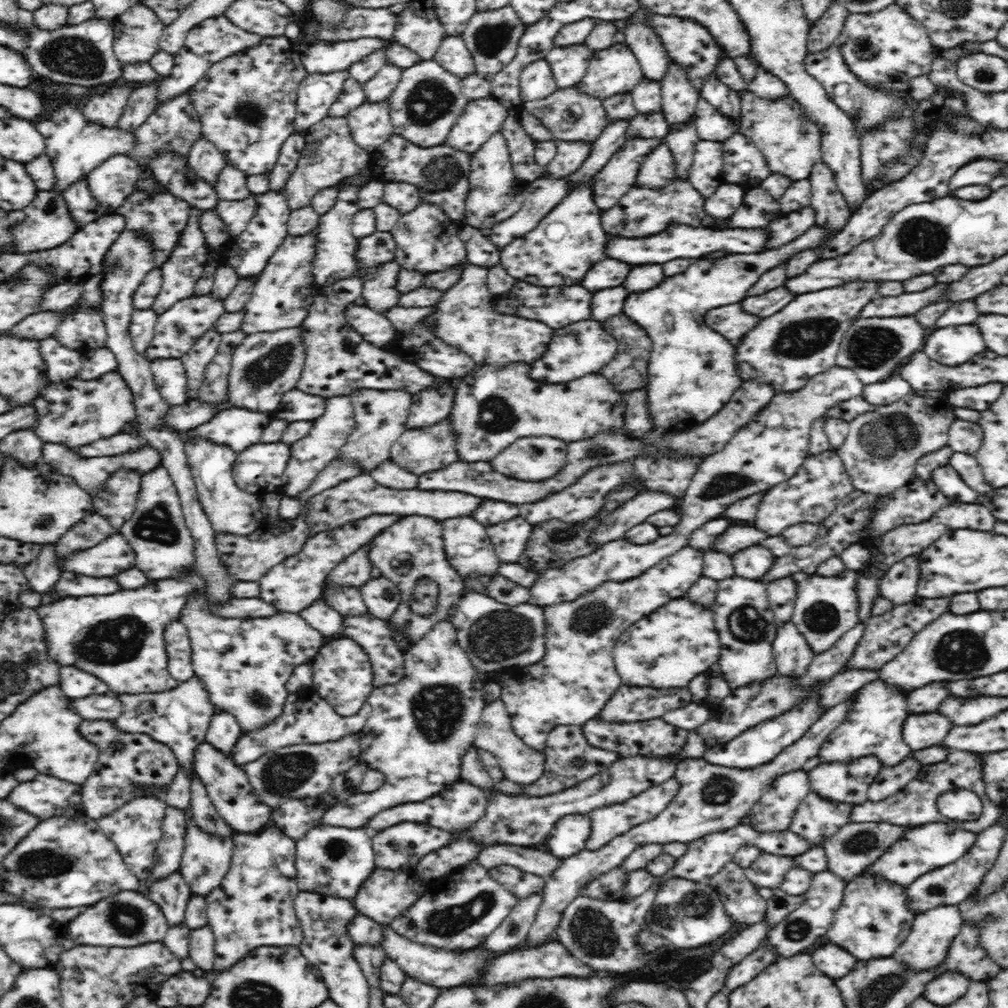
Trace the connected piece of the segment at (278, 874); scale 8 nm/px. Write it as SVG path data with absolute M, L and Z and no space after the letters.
M269 824L256 834L234 833L230 870L222 882L207 895L207 922L215 936L215 959L213 968L219 971L230 970L254 948L260 946L300 946L303 930L295 913L294 900L301 891L297 885L295 868L296 842L288 838L278 827Z

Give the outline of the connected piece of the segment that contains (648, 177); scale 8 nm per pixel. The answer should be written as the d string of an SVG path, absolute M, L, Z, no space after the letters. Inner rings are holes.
M662 143L641 160L640 172L636 176L636 185L646 189L657 190L667 186L676 178L674 154Z

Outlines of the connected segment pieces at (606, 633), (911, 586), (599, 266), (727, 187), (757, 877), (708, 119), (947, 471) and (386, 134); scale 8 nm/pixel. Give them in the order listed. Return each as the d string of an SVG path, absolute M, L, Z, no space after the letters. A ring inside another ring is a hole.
M686 545L686 548L681 548L672 556L662 559L636 578L622 582L607 580L606 584L600 584L598 588L592 589L592 592L578 596L574 602L562 602L545 607L546 654L542 661L530 666L502 669L500 674L495 676L495 680L492 680L501 688L501 701L509 714L514 733L524 743L545 756L547 736L554 728L559 725L584 725L587 721L596 718L605 707L606 701L622 685L613 658L613 646L621 632L672 600L686 597L689 589L701 577L704 553L702 549L696 550Z
M920 553L895 562L879 580L880 596L890 600L895 606L914 602L920 576Z
M607 257L593 264L592 268L584 274L580 284L590 292L596 292L598 288L614 288L626 280L628 272L630 266L626 262Z
M723 183L712 196L705 198L704 210L717 220L728 219L742 204L745 192L742 186Z
M761 852L753 864L744 868L744 874L754 885L773 888L779 893L785 874L794 866L794 857Z
M702 98L696 106L694 120L700 140L723 143L739 132L730 119L720 115L712 104Z
M950 464L935 468L932 471L931 480L954 502L982 504L984 502L984 496L988 496L988 494L974 492L974 489L965 484L961 476Z
M387 100L362 104L351 110L347 116L352 139L358 147L366 149L369 153L374 152L394 135L394 127L390 121L390 105Z

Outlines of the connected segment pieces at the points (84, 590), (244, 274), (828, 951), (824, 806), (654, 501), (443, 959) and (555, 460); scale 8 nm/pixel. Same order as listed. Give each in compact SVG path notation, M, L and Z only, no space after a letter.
M63 572L58 584L50 590L62 596L100 596L100 594L114 594L118 592L118 584L114 578L94 578L76 574L74 572Z
M272 190L268 193L254 195L254 198L257 207L246 230L243 230L232 243L226 245L220 257L220 263L231 266L239 279L250 278L250 276L259 277L271 256L288 236L287 220L291 210L286 202L283 190L280 190L280 192Z
M836 944L820 946L810 956L814 960L814 966L830 978L846 976L846 972L850 972L856 966L856 958L850 952L846 952L844 948L836 946Z
M810 790L798 808L795 808L789 829L810 841L810 845L822 846L839 828L850 823L853 806L854 804L826 800Z
M644 490L605 516L591 530L591 541L602 546L623 538L627 530L646 521L648 516L672 509L678 499L667 492Z
M388 924L382 925L382 947L387 958L391 958L398 966L412 978L421 980L426 984L441 989L449 989L468 984L468 982L478 982L486 962L494 960L496 953L486 950L470 949L468 952L448 952L428 945L418 944L408 940L405 936L400 936Z
M525 436L515 440L509 447L506 447L500 454L497 454L490 464L496 472L516 478L516 480L528 480L538 482L553 477L565 463L567 457L567 443L559 438L550 436Z

